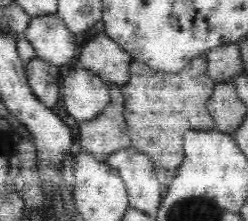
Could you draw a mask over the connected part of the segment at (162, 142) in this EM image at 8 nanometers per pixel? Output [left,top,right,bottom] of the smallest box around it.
[121,54,217,191]

